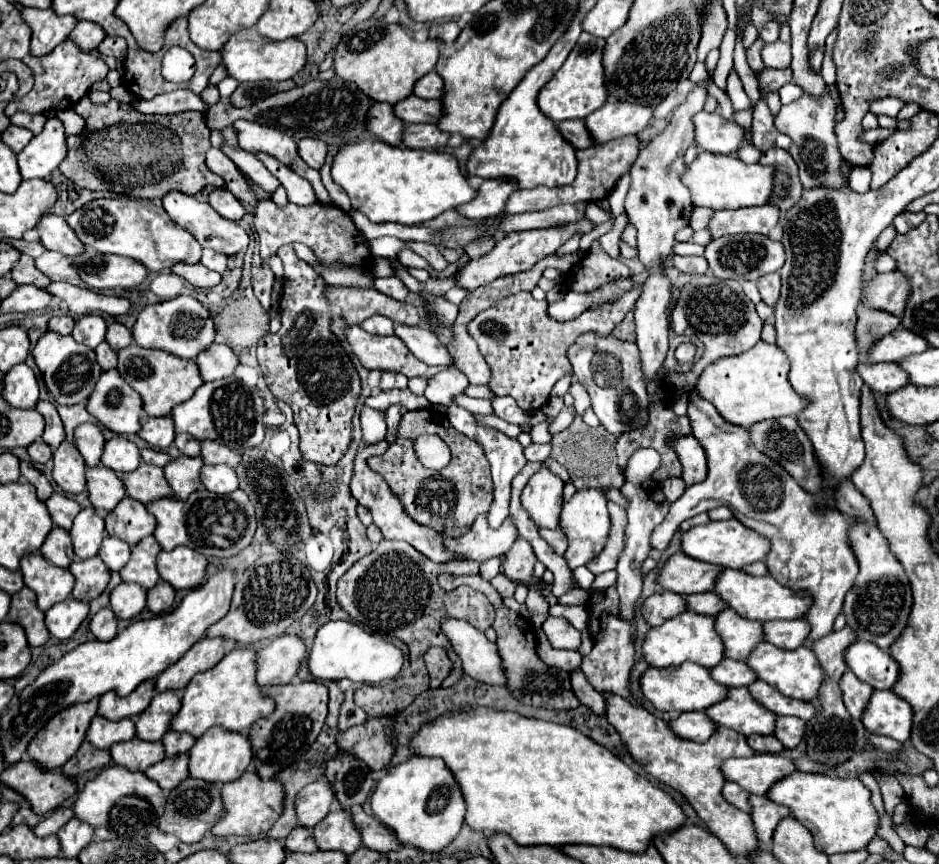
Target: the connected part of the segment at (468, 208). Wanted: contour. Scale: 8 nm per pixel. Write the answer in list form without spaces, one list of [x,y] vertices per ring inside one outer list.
[[[483,180],[483,184],[477,188],[477,198],[467,202],[465,206],[459,206],[457,212],[471,220],[483,220],[495,216],[503,212],[505,202],[515,188],[517,186],[509,180]]]

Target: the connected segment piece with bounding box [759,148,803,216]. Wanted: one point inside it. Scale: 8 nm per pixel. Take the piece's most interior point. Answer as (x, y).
(787, 188)

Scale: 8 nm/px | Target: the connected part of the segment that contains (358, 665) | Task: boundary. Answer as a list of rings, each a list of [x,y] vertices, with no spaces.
[[[327,622],[323,624],[313,640],[313,646],[307,656],[307,668],[309,672],[319,680],[341,680],[347,678],[351,682],[359,684],[377,684],[383,680],[391,680],[399,674],[403,666],[403,654],[397,646],[391,642],[385,642],[379,636],[367,634],[363,628],[359,628],[353,622]]]

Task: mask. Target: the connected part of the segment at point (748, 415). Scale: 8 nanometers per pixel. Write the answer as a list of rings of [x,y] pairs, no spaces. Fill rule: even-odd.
[[[759,340],[751,350],[733,358],[719,358],[711,362],[695,382],[695,390],[701,398],[709,400],[717,412],[729,420],[737,422],[743,428],[749,428],[755,422],[779,416],[795,416],[805,406],[805,400],[799,398],[787,380],[789,360],[775,346]]]

